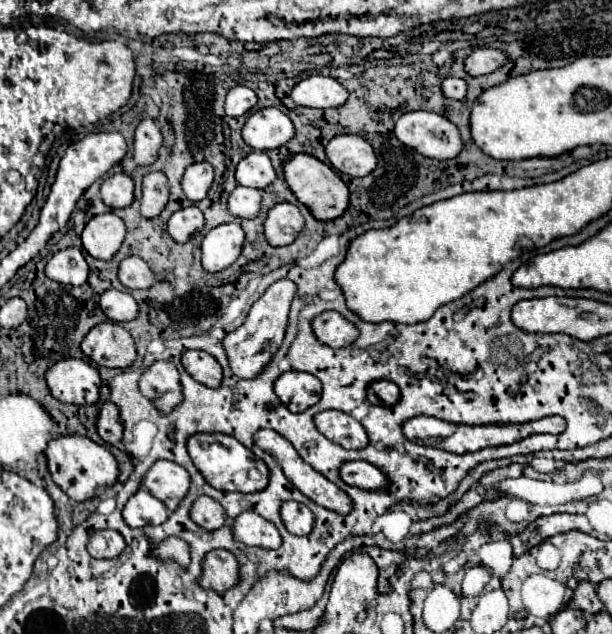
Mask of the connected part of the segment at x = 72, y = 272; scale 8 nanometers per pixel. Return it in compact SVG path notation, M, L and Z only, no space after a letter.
M65 248L49 258L45 274L59 284L81 286L87 280L89 266L79 248Z

